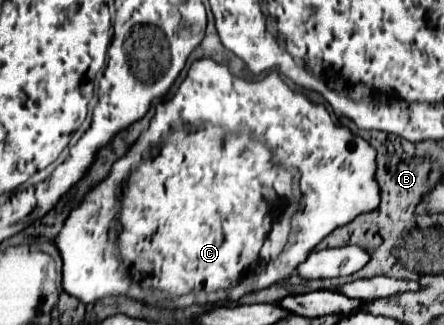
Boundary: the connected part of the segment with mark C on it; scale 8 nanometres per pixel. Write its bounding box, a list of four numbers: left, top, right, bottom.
[54,59,380,307]

